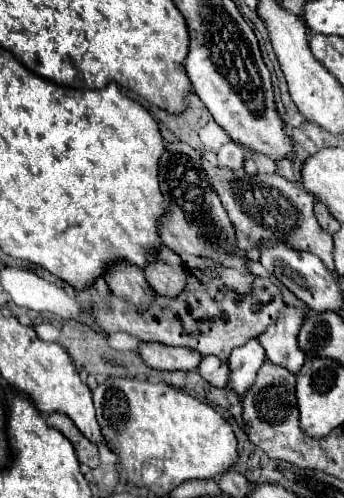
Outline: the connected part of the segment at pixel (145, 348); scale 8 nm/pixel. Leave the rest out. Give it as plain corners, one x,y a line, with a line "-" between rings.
140,342
138,350
140,358
158,370
194,370
200,364
200,354
188,348
172,348
160,342

